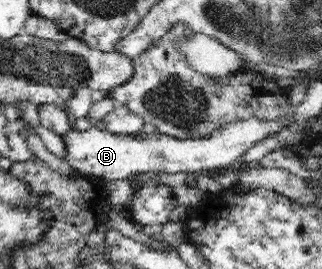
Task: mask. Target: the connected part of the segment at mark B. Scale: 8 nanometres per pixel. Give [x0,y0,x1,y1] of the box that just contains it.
[61,117,292,182]

